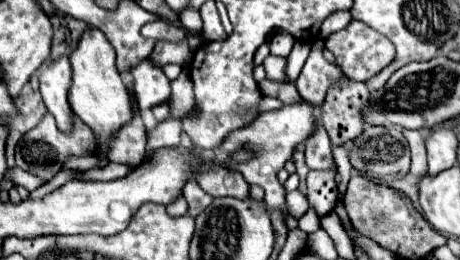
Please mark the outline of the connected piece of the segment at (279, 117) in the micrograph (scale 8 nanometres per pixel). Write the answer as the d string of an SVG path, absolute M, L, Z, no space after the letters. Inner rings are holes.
M303 100L299 104L289 104L269 114L261 114L251 124L227 134L227 138L213 150L213 160L227 170L241 172L247 184L259 184L265 190L265 204L269 212L275 208L285 210L285 188L279 184L277 172L293 156L293 148L311 136L315 120L317 120L317 112L319 108ZM241 148L253 152L253 158L249 158L247 162L231 162L231 154L235 154Z

